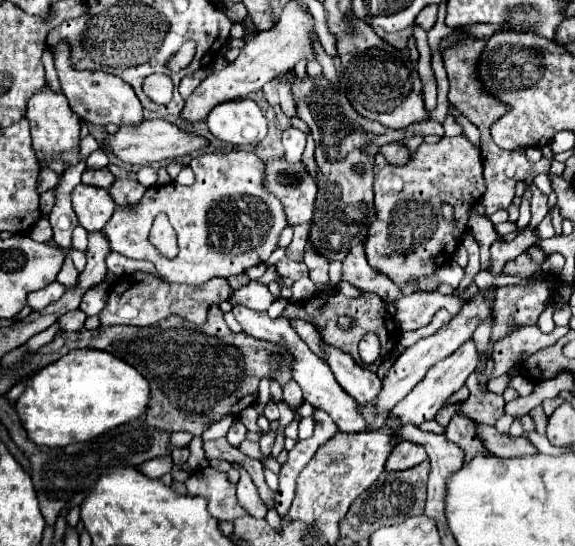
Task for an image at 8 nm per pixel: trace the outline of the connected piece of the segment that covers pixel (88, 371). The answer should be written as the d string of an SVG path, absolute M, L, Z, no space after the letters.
M74 350L60 360L40 368L16 402L16 412L28 438L36 444L64 448L74 442L88 442L120 424L146 414L150 384L124 360L98 350Z

